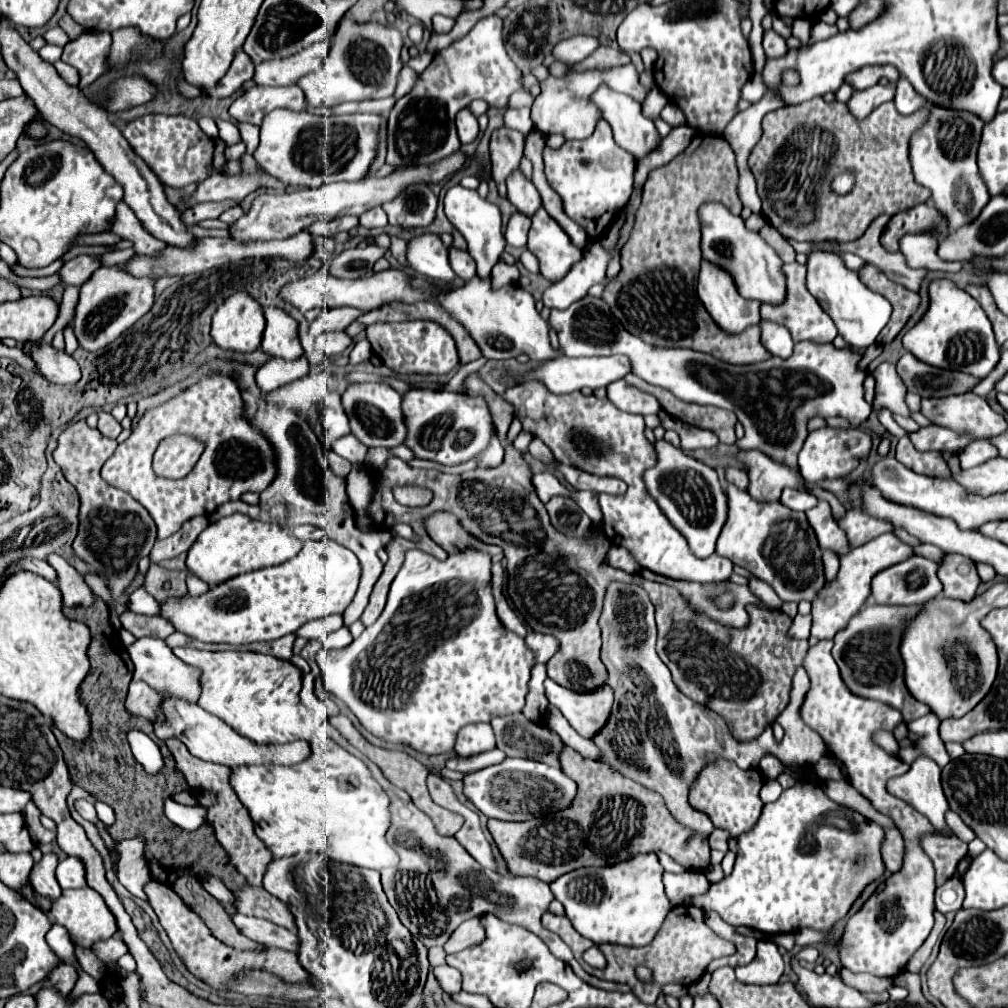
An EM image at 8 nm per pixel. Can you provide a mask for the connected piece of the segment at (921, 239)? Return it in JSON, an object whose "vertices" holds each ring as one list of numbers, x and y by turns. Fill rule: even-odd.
{"vertices":[[921,231,915,235,903,235,899,239,899,253,913,269,927,271,959,271,961,263,947,263,937,255,937,235,933,231]]}

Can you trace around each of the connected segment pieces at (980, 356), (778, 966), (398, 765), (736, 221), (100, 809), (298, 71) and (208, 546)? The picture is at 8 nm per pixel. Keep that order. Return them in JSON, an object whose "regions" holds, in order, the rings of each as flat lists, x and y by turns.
{"regions":[[[947,277,929,283,929,307,919,323,903,335,903,349,929,365,971,373,979,379,987,377,999,361,999,345,995,343,989,317,969,293]],[[761,939,757,943,757,957,743,967,737,967,737,979,741,983,767,985,777,983,783,975,783,957,773,941]],[[333,717,333,719,331,719,331,725,333,725,353,747,357,747,365,757,369,757,369,759,383,771,383,775,385,775,393,785,397,785,399,789,407,791,409,797,413,799,415,807,419,807,423,813,427,813,427,815,433,819,433,825,435,825,435,803,431,801,429,791,427,791,425,779,427,779,427,775,429,775,429,769,427,769,425,765,421,765,417,759,409,757,409,755,403,753,403,751,387,751,387,749,381,749,381,747,373,747,371,743,367,743,367,741,363,739,363,735,351,725,351,721,349,721,347,717]],[[703,203,699,213,701,225,701,251,703,259,729,271,737,283,737,289,747,299,757,299,761,303,779,303,785,295,785,275,781,271,783,261,779,255,761,239,759,233,749,231,743,219,733,215,721,203]],[[95,801,95,809,97,809,97,817,99,817,99,821,103,821,107,827,109,827,111,823,115,823,115,813,113,813,113,809,111,809,109,805]],[[325,39,319,43,319,49,307,47,297,55,281,61,269,61,255,67,253,81,257,85,295,85,303,75,315,71,331,49,333,39]],[[235,513,211,523,207,529,199,533,197,541,193,543,187,555,187,569,199,579,203,579,209,587,213,587,229,577,285,563,291,557,295,557,301,551,301,547,303,543,291,535,287,525,261,523,247,515]]]}

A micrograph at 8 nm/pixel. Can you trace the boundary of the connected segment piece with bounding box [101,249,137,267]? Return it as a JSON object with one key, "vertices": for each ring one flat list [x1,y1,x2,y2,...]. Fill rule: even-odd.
{"vertices":[[123,249,123,251,109,251,109,253,105,253,105,255,101,255,101,259,105,259,105,265,107,267,111,267,111,265,121,265,121,263,125,263,125,259,131,259,131,255,135,257,137,253,135,253,135,249]]}

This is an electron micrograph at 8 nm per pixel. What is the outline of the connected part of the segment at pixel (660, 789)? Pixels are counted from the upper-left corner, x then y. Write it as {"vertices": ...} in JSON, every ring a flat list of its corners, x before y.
{"vertices":[[611,581,605,589,599,627,603,637,601,661,609,673,605,683,615,691,613,715,609,717,607,727,603,727,601,735,595,739,595,745,603,751,601,761,609,763,625,777,645,785,647,789,657,791,665,799,671,815,681,825,687,825,699,833,711,833,715,829,707,815,695,811,687,803,689,785,707,765,705,753,737,761,741,769,757,767,763,753,773,753,785,765,799,767,817,763,827,753,819,735,811,733,809,739,809,727,801,721,800,708,811,685,803,666,797,669,792,680,790,703,785,709,787,731,783,741,779,745,775,743,769,725,757,739,739,741,733,737,721,715,691,701,675,687,667,665,655,653,653,605,649,603,643,587]]}

